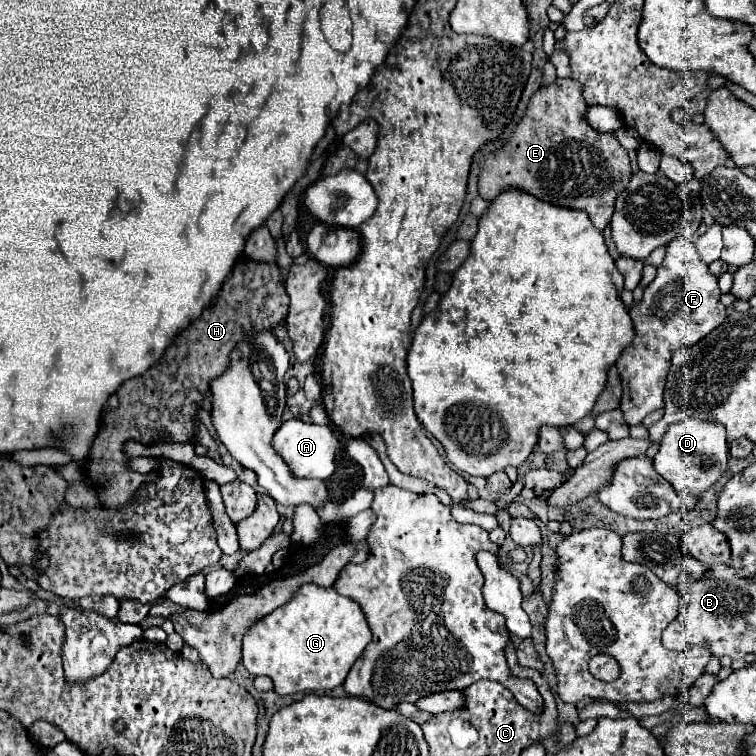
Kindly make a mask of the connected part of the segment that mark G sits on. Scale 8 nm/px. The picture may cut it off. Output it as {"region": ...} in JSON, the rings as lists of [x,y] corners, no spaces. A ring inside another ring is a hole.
{"region":[[[313,583],[303,585],[289,603],[265,615],[247,631],[243,639],[243,665],[251,675],[271,677],[279,695],[335,689],[343,685],[349,669],[361,657],[363,649],[373,637],[373,633],[369,631],[369,623],[363,615],[365,613],[361,611],[359,603],[353,603],[349,597],[341,597],[333,587],[325,589]]]}

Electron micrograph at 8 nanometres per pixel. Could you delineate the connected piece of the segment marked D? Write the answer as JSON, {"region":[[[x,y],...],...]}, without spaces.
{"region":[[[683,419],[675,425],[669,425],[659,453],[653,459],[655,471],[665,477],[679,493],[699,495],[713,487],[725,473],[729,459],[729,443],[725,435],[725,427],[711,421],[699,419]]]}

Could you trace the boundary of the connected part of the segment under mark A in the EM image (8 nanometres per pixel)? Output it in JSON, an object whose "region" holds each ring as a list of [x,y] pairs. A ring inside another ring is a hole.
{"region":[[[301,419],[285,421],[273,437],[273,447],[297,477],[309,477],[309,479],[331,477],[337,471],[343,455],[341,441],[337,439],[337,435],[329,425],[315,425]]]}

